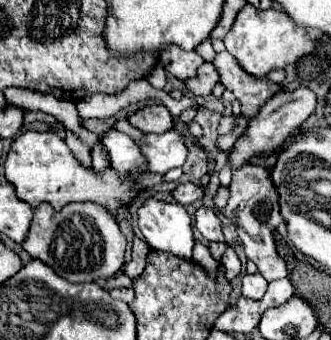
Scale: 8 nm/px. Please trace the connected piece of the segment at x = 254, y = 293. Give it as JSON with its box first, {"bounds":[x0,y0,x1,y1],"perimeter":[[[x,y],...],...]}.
{"bounds":[242,274,268,300],"perimeter":[[[246,274],[242,278],[242,296],[250,300],[260,300],[266,294],[268,282],[260,274]]]}

